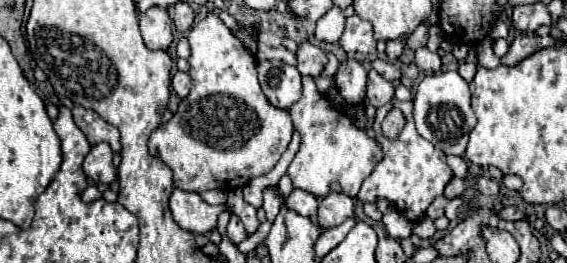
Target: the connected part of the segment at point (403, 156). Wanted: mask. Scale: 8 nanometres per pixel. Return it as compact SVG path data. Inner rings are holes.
M391 98L391 102L387 102L385 106L377 108L377 116L375 116L375 122L373 122L373 130L375 130L375 138L377 142L381 144L383 148L383 154L385 158L375 166L373 174L369 174L359 190L359 200L363 202L375 202L379 198L387 198L389 202L395 204L395 208L405 216L409 218L411 222L419 220L427 206L433 202L433 198L441 196L447 182L453 178L453 172L451 168L447 166L445 162L445 154L439 152L439 148L435 148L431 142L427 142L425 138L421 138L415 130L415 122L413 122L413 102L411 100L397 100L397 98ZM391 108L401 108L401 112L405 114L405 128L403 132L399 134L397 140L389 140L383 136L381 132L381 122L385 118L385 114L391 110Z

